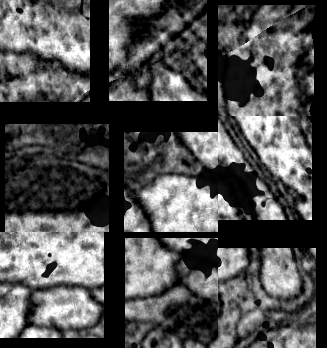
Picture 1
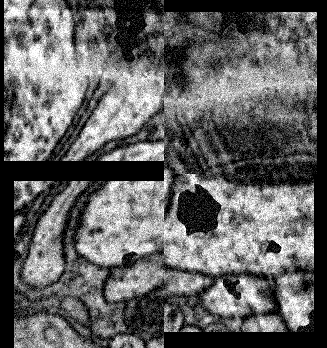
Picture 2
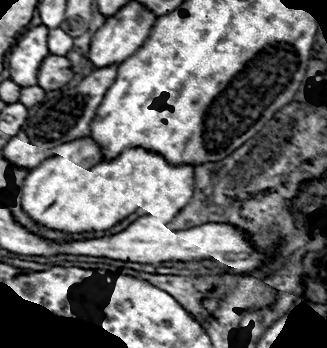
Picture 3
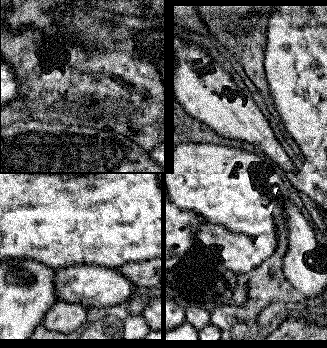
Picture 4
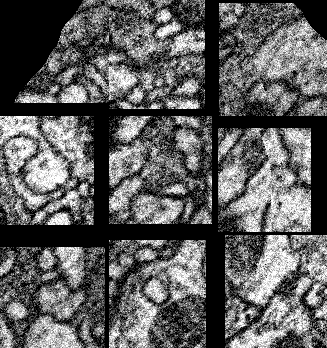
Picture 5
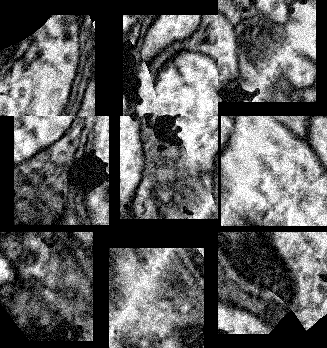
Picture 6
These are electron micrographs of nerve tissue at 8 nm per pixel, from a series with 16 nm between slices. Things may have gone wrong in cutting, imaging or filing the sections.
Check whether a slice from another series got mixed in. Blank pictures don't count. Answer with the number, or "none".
5

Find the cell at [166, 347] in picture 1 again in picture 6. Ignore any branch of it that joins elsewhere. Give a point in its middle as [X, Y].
[301, 71]

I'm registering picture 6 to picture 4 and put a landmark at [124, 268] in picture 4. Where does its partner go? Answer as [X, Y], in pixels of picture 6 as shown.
[303, 136]

